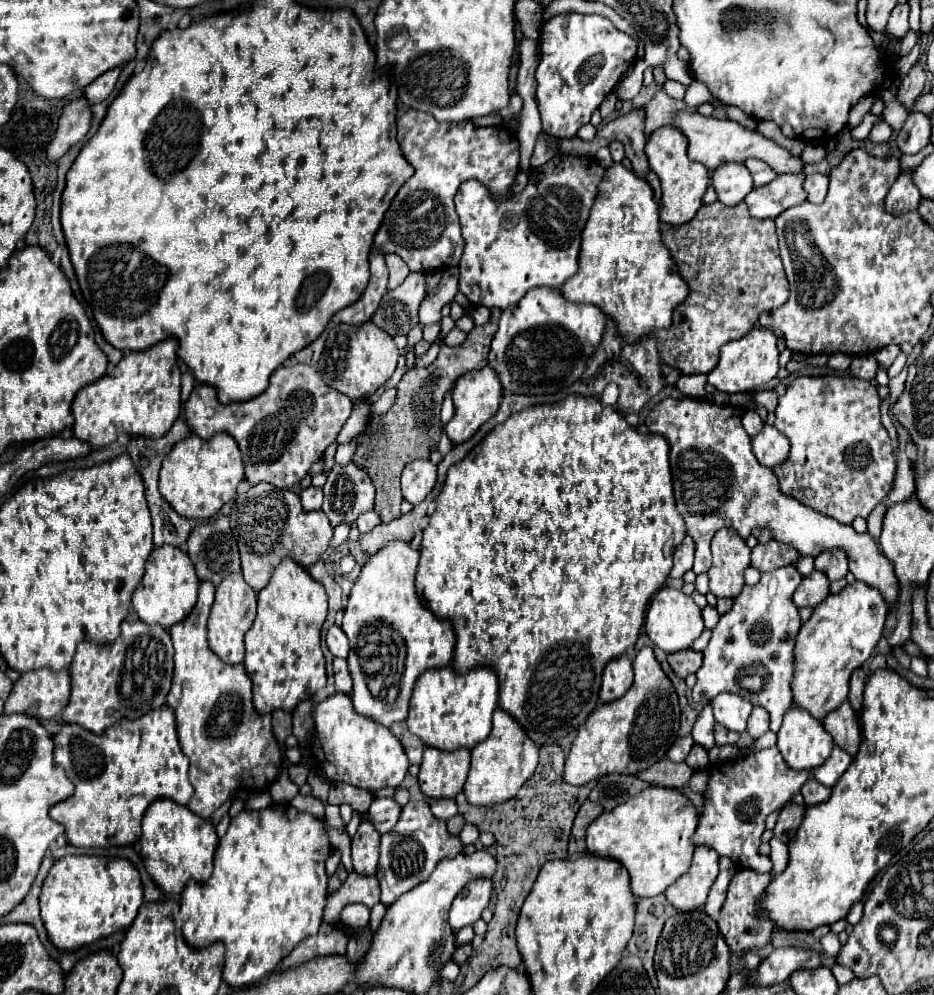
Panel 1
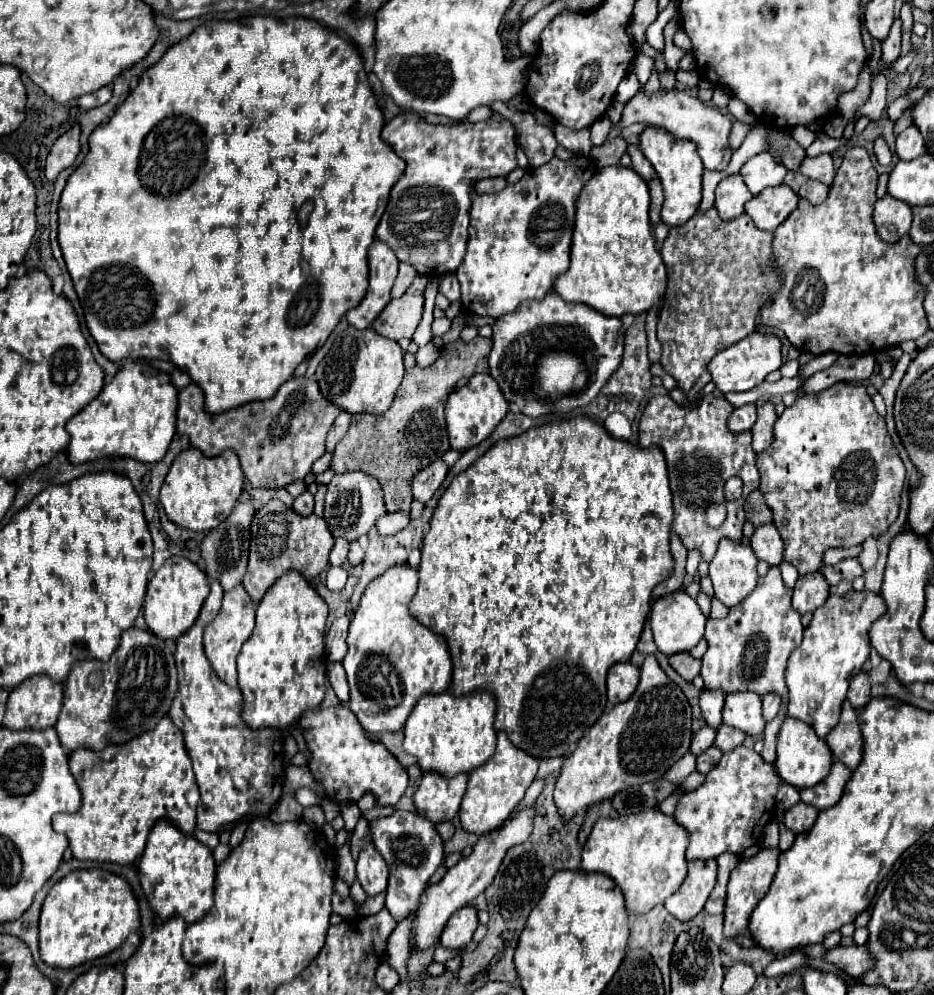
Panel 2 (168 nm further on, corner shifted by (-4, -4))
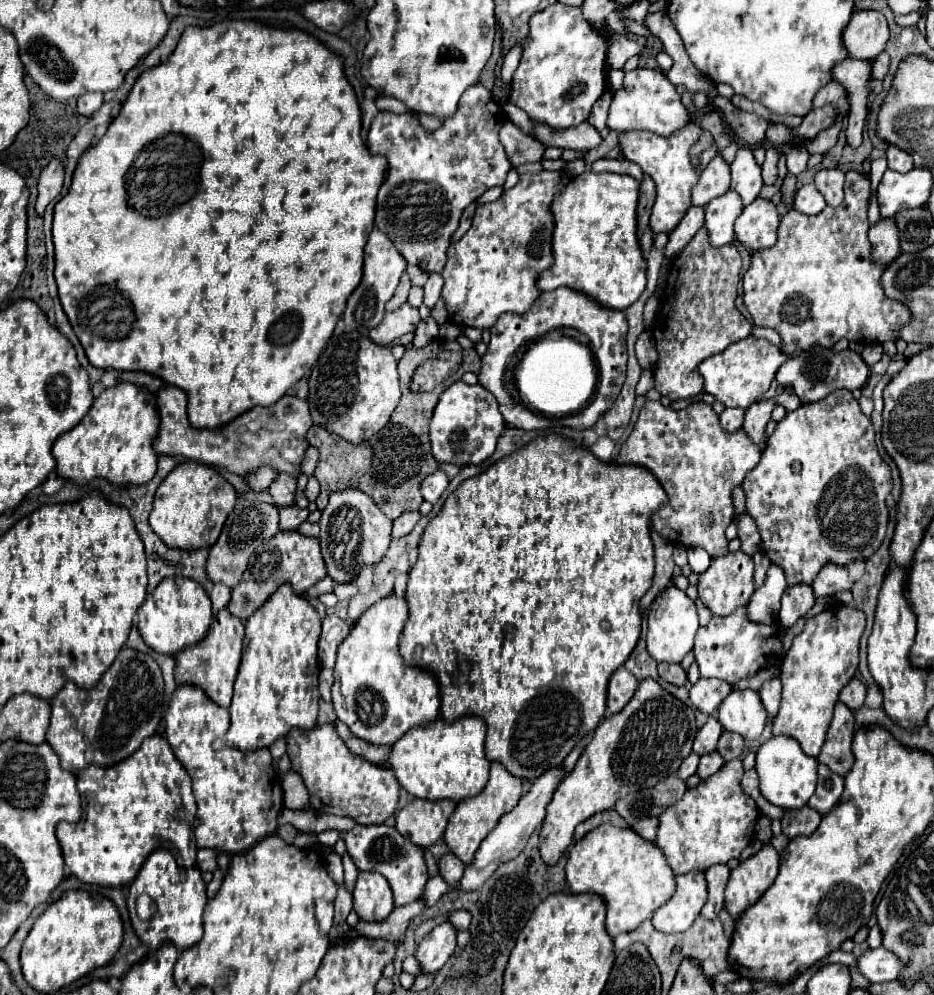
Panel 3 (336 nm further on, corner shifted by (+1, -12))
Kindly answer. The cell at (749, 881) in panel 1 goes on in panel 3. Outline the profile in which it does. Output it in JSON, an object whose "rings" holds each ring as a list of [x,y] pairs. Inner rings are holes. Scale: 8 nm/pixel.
{"rings":[[[764,844],[750,858],[740,860],[726,886],[726,908],[732,918],[738,918],[772,886],[778,876],[778,864],[780,854],[770,844]]]}

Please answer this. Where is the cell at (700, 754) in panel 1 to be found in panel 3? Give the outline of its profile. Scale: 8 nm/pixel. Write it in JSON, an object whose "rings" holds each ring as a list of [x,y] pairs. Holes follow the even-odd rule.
{"rings":[[[716,750],[710,752],[710,754],[704,754],[704,756],[700,758],[700,764],[698,764],[698,776],[700,776],[702,780],[710,778],[714,772],[718,772],[718,770],[722,768],[722,764],[724,764],[724,758],[722,758]]]}

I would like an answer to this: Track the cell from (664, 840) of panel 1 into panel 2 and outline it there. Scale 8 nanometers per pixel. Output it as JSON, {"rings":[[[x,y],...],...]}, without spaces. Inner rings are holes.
{"rings":[[[657,806],[619,818],[601,818],[595,822],[581,856],[585,872],[603,872],[611,876],[625,894],[625,906],[631,914],[645,914],[665,902],[687,876],[685,850],[689,846],[687,830]]]}

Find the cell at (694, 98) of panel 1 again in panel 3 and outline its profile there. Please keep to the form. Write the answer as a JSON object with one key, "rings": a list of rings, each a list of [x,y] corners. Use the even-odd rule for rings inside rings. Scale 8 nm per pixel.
{"rings":[[[748,148],[738,150],[736,160],[730,164],[730,170],[732,170],[732,184],[730,184],[732,190],[738,192],[744,206],[752,204],[758,198],[760,188],[764,186],[760,166],[756,164],[752,150]]]}

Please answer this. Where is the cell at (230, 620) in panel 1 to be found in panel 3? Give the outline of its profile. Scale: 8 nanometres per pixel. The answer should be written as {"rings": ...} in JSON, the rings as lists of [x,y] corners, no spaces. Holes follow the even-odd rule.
{"rings":[[[220,610],[206,634],[206,638],[176,654],[176,668],[174,668],[174,680],[178,686],[198,686],[206,692],[206,696],[216,702],[222,708],[230,706],[232,700],[232,686],[236,680],[236,672],[240,666],[240,654],[242,654],[242,640],[244,640],[244,622],[240,618],[232,618],[228,610]]]}

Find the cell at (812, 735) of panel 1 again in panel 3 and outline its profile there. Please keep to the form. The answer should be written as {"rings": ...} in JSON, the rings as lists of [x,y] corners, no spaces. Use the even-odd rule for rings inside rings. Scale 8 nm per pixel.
{"rings":[[[770,738],[766,740],[758,754],[756,754],[756,772],[758,772],[758,784],[760,794],[778,808],[784,810],[798,810],[804,808],[810,800],[810,796],[816,790],[816,768],[818,762],[814,758],[808,758],[798,742],[792,742],[792,738]]]}

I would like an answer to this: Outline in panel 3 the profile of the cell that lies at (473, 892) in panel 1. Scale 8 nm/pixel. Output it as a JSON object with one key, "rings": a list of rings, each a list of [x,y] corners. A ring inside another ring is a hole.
{"rings":[[[450,922],[438,924],[418,946],[414,958],[418,960],[422,974],[436,974],[456,948],[456,928]]]}

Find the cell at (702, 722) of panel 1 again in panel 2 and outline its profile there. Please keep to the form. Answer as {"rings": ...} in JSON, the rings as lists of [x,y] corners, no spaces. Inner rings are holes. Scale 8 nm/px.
{"rings":[[[707,690],[701,692],[701,702],[699,702],[699,706],[701,706],[701,714],[703,714],[707,726],[713,728],[713,730],[719,730],[719,726],[723,724],[723,720],[721,720],[723,700],[725,700],[725,694],[707,692]]]}

